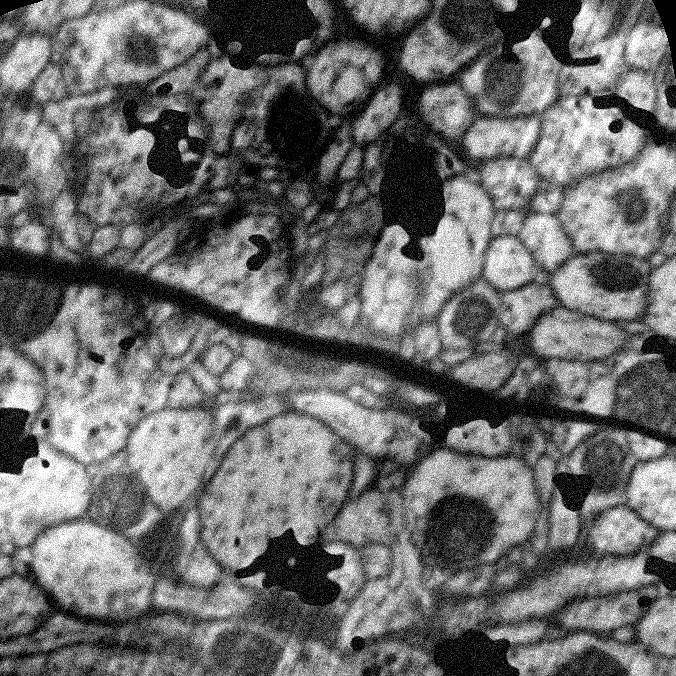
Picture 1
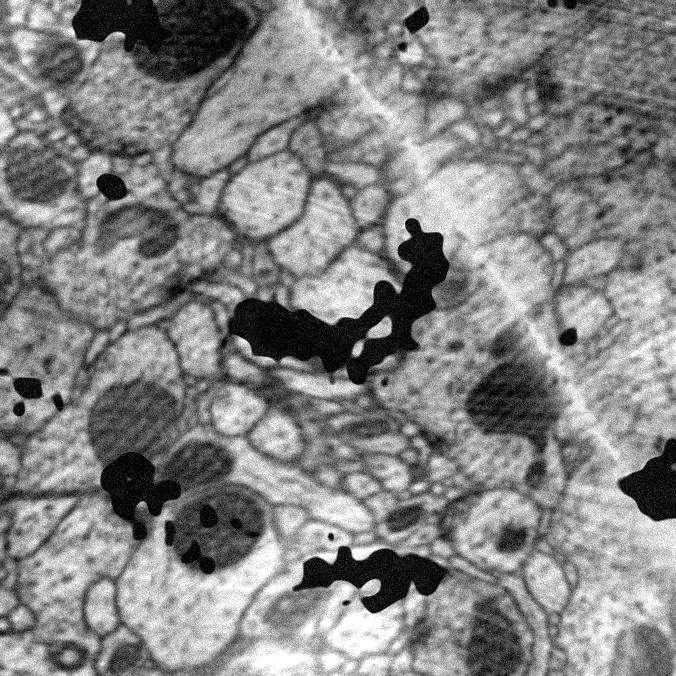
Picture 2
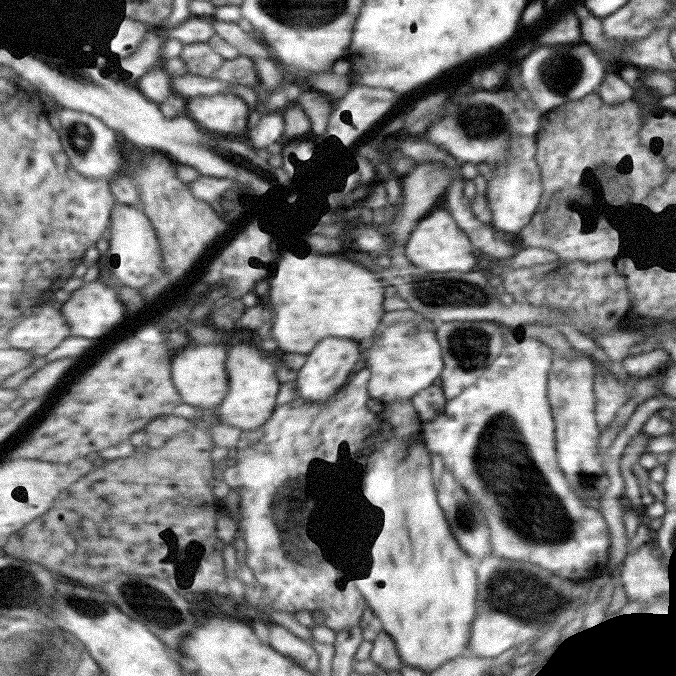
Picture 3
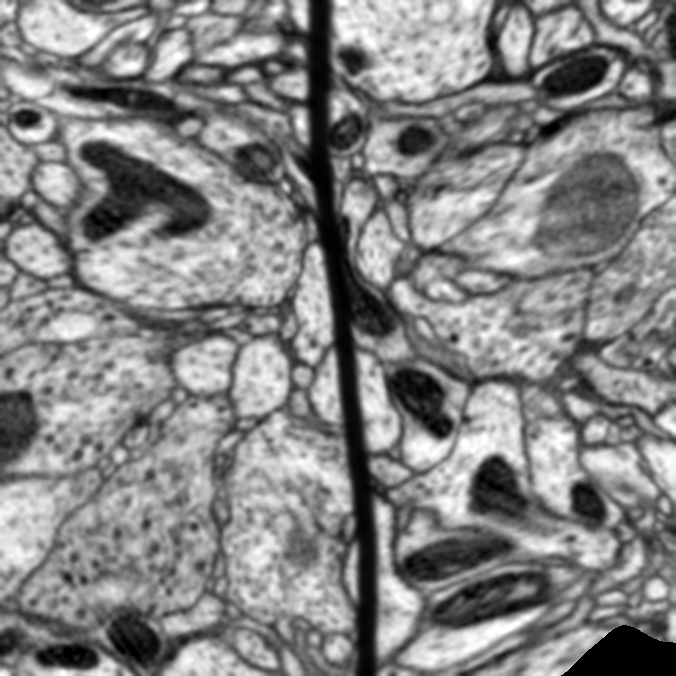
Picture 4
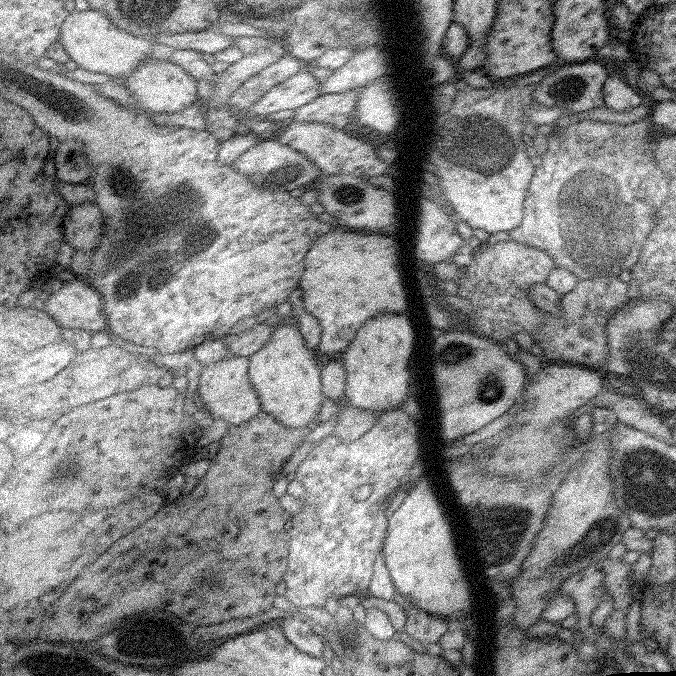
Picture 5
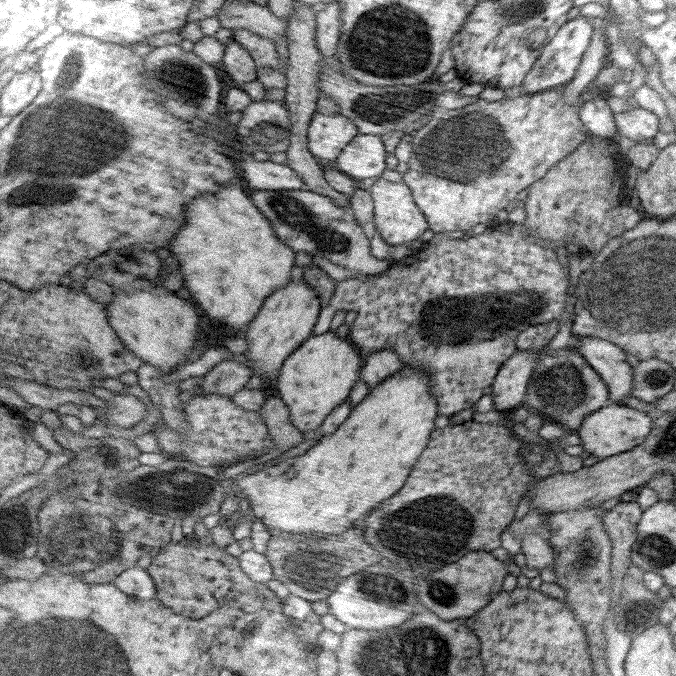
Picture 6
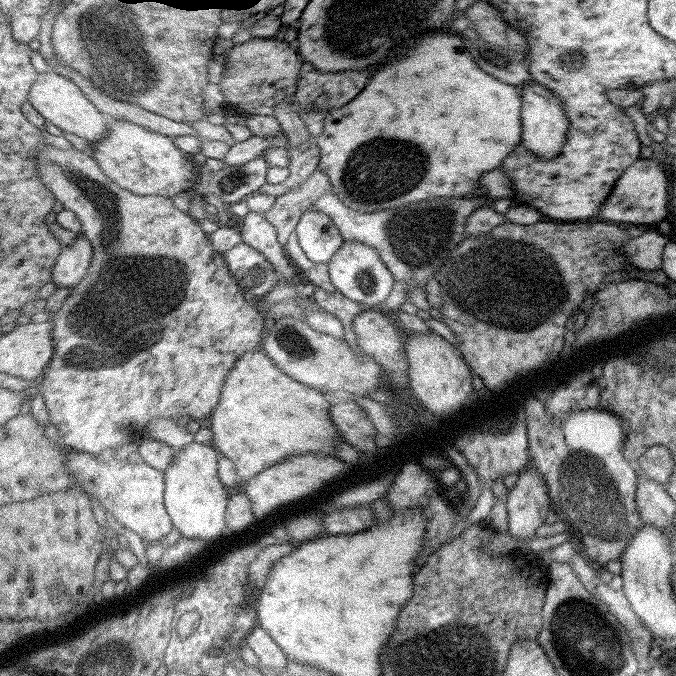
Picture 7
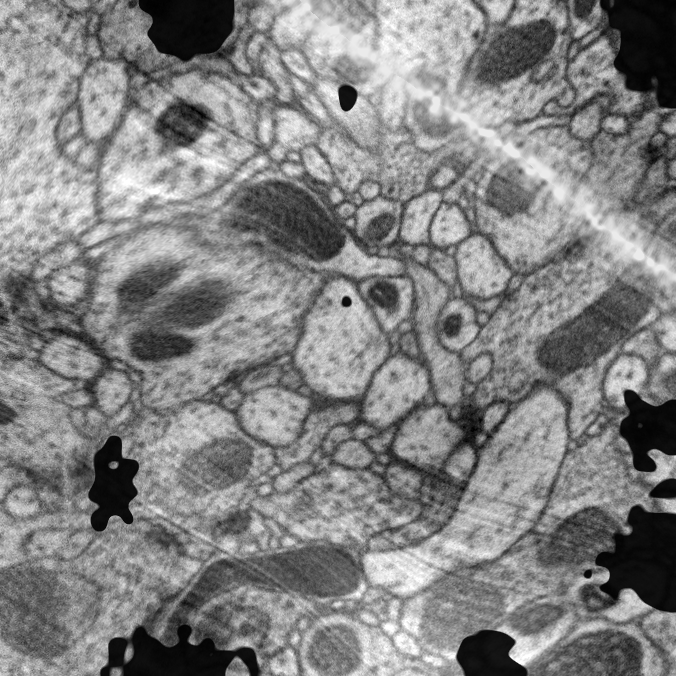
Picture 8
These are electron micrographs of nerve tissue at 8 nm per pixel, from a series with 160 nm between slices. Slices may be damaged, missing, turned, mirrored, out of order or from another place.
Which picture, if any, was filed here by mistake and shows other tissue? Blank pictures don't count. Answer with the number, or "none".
1

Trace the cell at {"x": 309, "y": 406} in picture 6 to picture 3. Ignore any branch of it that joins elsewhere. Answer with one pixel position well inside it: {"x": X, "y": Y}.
{"x": 407, "y": 358}

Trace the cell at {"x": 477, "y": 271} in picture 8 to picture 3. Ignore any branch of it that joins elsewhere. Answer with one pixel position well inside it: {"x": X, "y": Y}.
{"x": 438, "y": 244}

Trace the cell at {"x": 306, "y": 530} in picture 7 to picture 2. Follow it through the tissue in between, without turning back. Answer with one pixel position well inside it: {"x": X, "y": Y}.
{"x": 305, "y": 140}

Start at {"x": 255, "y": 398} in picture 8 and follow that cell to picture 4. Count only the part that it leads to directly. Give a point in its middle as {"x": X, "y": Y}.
{"x": 263, "y": 382}

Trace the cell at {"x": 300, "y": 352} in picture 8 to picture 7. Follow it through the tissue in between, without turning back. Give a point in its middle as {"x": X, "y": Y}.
{"x": 264, "y": 415}

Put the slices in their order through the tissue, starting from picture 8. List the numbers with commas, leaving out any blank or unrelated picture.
8, 6, 2, 7, 5, 4, 3

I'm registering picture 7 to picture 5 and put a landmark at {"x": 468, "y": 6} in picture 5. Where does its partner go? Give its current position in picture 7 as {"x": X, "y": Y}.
{"x": 545, "y": 145}

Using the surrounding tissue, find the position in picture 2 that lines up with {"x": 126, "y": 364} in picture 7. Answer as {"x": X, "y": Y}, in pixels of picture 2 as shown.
{"x": 498, "y": 331}

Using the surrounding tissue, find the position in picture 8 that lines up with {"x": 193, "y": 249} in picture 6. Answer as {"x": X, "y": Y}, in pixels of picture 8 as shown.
{"x": 321, "y": 355}

